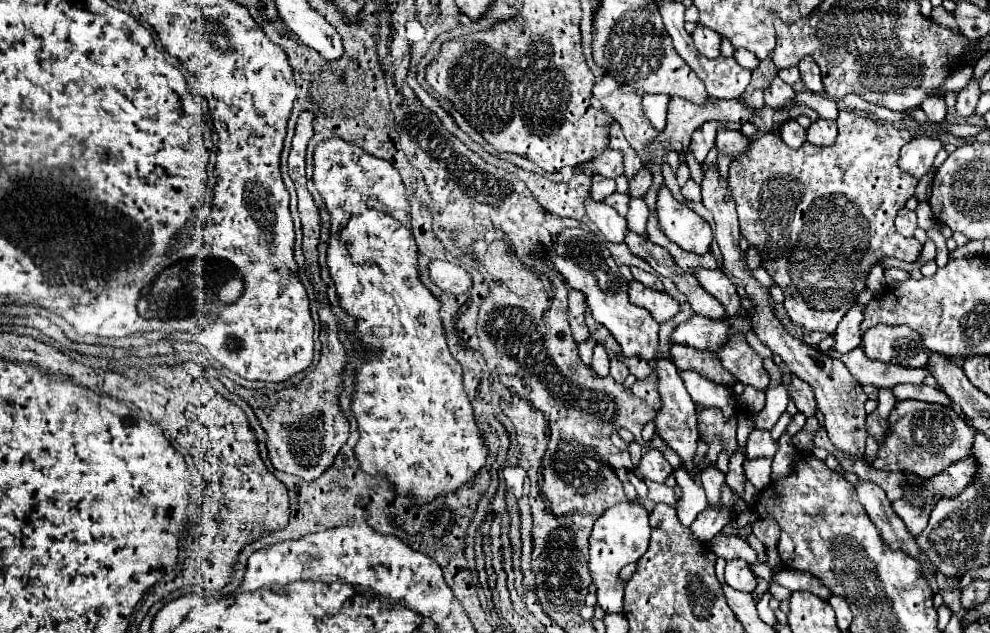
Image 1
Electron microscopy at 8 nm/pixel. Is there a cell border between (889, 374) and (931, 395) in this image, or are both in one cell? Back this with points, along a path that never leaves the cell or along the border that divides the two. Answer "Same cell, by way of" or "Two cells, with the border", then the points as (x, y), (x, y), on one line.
Two cells, with the border (890, 388), (893, 388), (895, 387), (895, 385), (900, 384), (924, 384)

